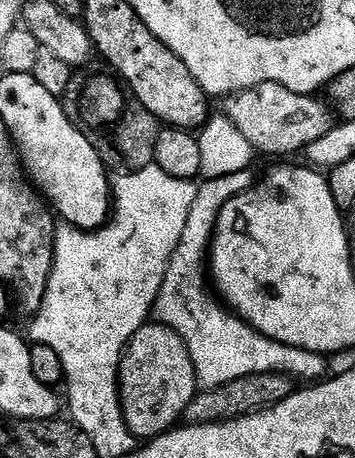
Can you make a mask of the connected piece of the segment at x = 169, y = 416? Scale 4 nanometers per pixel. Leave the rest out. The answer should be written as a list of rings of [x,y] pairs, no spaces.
[[[155,321],[145,323],[120,356],[118,388],[124,420],[137,440],[151,441],[173,430],[198,393],[194,365],[182,337]]]

